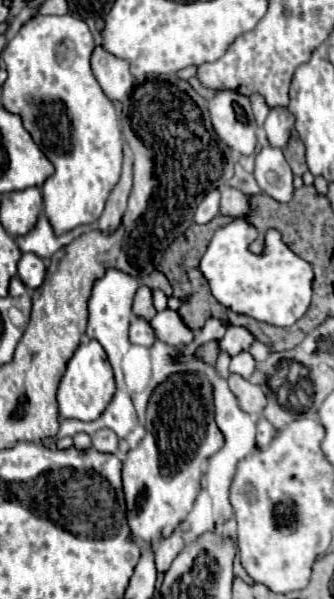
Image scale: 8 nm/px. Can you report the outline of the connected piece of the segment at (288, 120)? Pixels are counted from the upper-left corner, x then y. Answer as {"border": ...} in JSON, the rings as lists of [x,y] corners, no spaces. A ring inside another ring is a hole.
{"border":[[[272,108],[264,122],[268,142],[276,148],[284,148],[290,138],[292,126],[294,126],[294,116],[286,108]]]}

